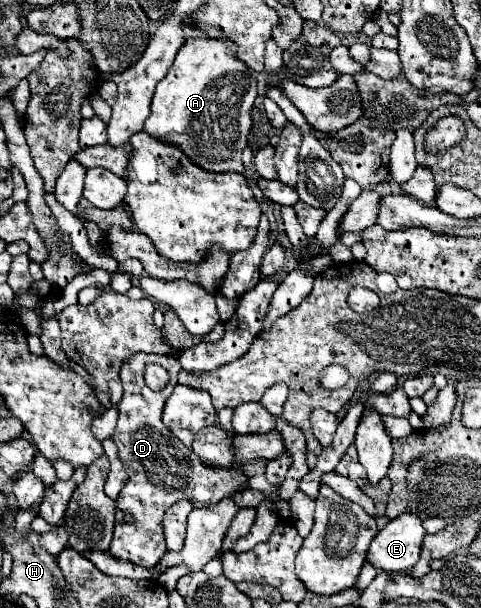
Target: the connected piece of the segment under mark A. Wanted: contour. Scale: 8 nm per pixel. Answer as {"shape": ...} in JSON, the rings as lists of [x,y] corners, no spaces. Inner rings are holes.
{"shape":[[[187,39],[185,45],[179,49],[175,63],[171,65],[169,73],[159,81],[153,103],[151,103],[151,115],[145,121],[145,131],[151,137],[157,137],[163,143],[177,143],[179,149],[197,165],[201,165],[207,171],[235,171],[243,173],[241,154],[248,145],[251,134],[251,107],[257,97],[257,79],[253,71],[235,55],[237,43],[231,39]],[[211,131],[239,131],[239,135],[219,135],[214,137]],[[239,137],[239,141],[221,141],[221,139],[233,139]]]}

